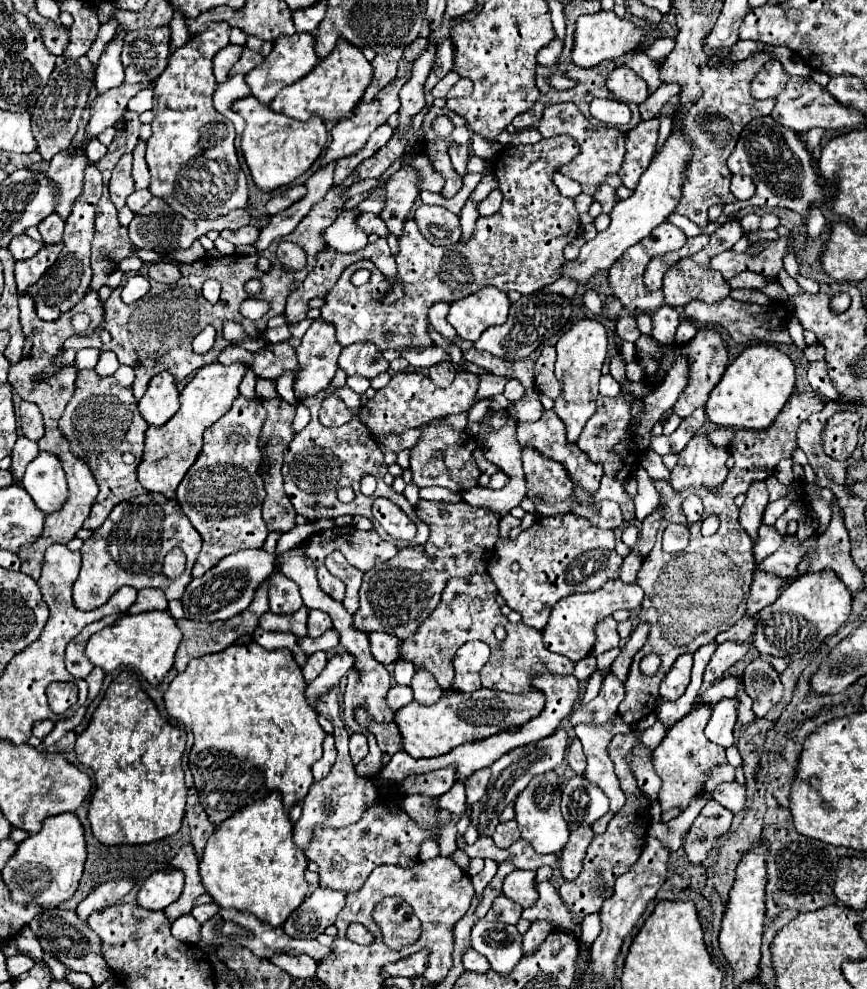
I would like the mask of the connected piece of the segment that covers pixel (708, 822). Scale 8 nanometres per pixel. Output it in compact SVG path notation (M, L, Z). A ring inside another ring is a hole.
M709 799L685 837L683 849L687 859L695 865L701 865L715 847L715 843L721 841L725 833L729 833L731 821L733 813L729 813L715 799Z

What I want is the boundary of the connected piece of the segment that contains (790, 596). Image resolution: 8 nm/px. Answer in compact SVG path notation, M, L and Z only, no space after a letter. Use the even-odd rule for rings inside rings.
M823 569L817 573L803 575L797 581L791 581L787 589L779 595L779 599L759 613L757 629L753 635L753 647L757 647L761 655L783 657L783 659L803 659L805 655L815 653L829 635L835 635L837 629L847 621L849 613L851 613L851 595L835 571Z

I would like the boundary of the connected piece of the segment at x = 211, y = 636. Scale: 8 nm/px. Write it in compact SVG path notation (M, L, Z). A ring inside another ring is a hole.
M265 579L265 581L257 587L251 605L249 605L243 613L239 613L239 615L235 615L235 617L231 617L231 619L227 619L227 621L215 621L215 623L205 625L205 623L199 623L199 621L179 619L179 621L177 621L177 627L181 629L183 639L181 639L181 645L179 645L177 655L175 655L175 669L181 673L181 671L187 667L187 663L189 663L191 659L203 657L203 655L207 655L207 653L223 651L225 647L233 645L233 641L237 641L237 637L241 637L241 633L253 633L253 631L257 629L257 625L259 625L261 615L267 613L267 611L269 611L269 579Z

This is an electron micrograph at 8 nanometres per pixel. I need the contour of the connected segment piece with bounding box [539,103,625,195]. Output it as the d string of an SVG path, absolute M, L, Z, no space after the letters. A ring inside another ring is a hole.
M557 103L557 105L545 107L541 123L539 123L539 131L545 139L551 135L553 137L555 135L571 135L579 143L579 147L581 147L579 155L569 165L563 165L559 169L559 173L581 183L581 189L587 195L595 195L599 185L605 183L607 175L617 175L623 165L625 135L617 127L593 127L585 119L585 115L577 109L577 105L573 105L573 103Z

